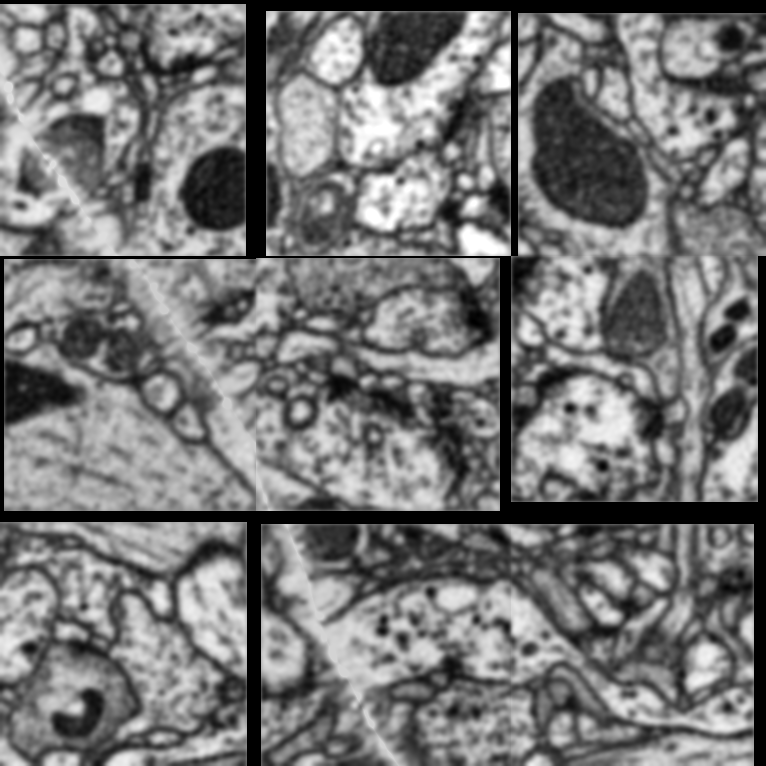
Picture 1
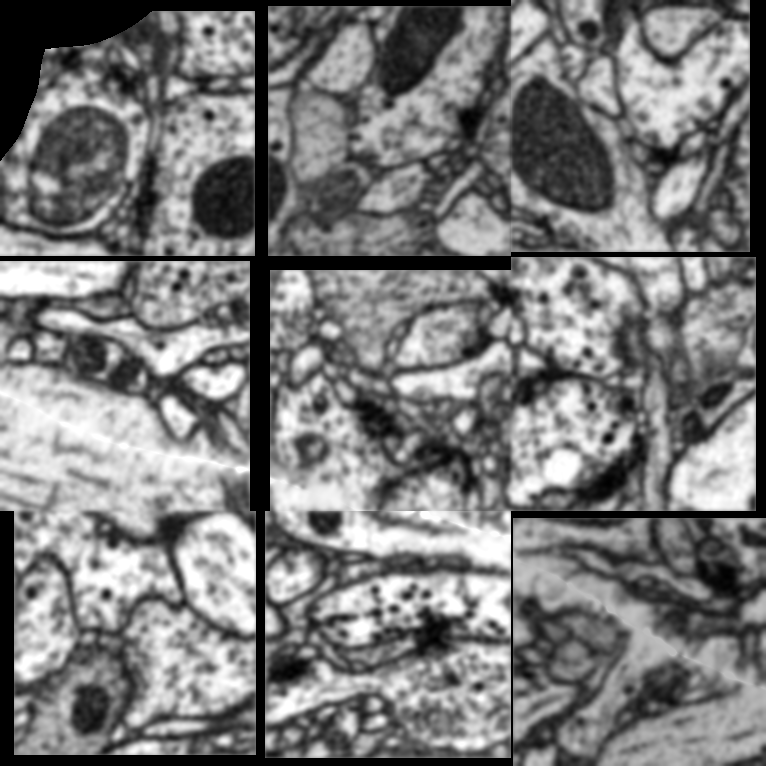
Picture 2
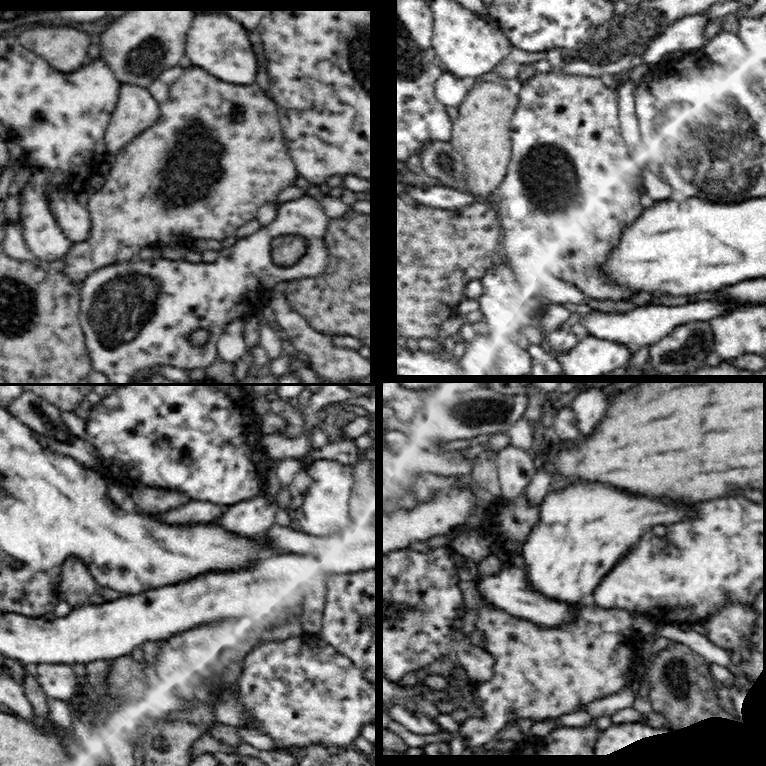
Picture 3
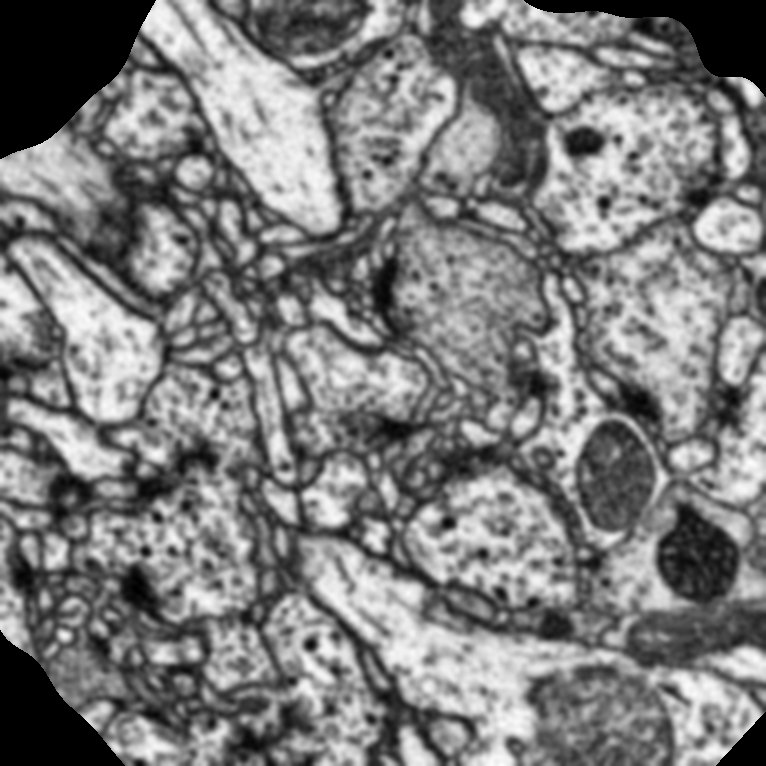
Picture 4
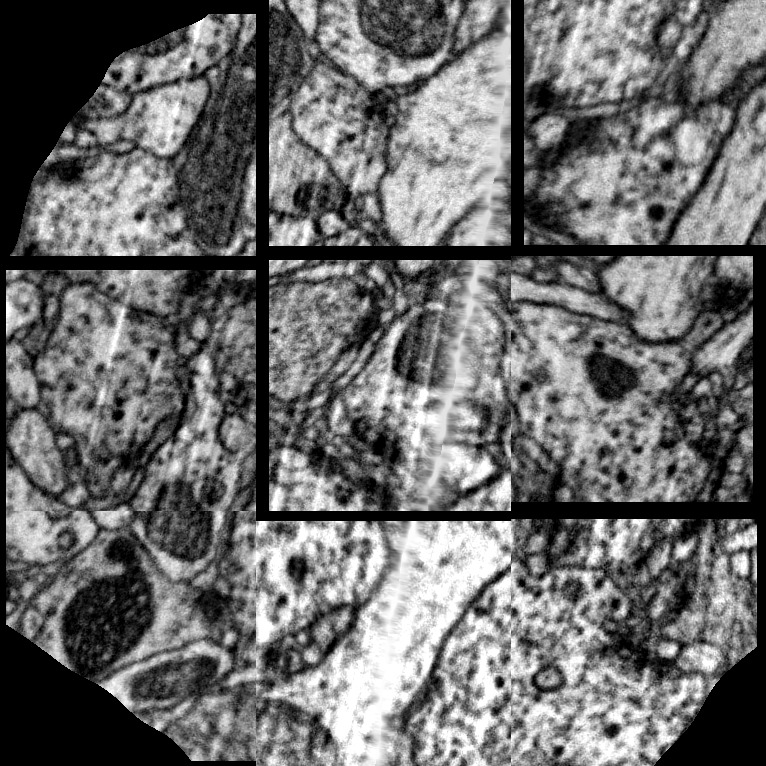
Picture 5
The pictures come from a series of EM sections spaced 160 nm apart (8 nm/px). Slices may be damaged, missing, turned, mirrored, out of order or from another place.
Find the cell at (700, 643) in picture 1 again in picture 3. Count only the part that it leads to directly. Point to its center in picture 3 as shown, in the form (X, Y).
(59, 681)

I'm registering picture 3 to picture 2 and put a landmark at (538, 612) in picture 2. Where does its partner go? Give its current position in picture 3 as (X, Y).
(202, 619)

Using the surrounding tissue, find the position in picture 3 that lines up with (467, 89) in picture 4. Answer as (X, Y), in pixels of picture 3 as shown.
(527, 107)

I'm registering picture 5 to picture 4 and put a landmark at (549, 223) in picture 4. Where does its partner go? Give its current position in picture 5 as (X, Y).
(196, 281)

